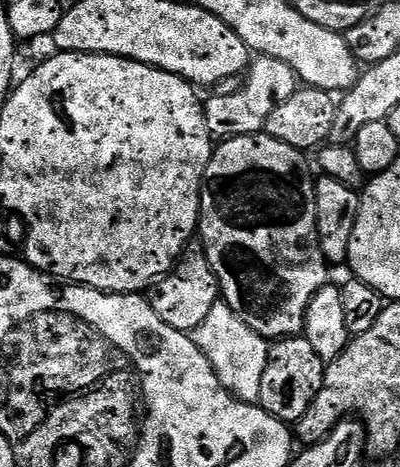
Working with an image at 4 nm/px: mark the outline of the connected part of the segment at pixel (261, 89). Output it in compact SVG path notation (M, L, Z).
M257 59L251 65L247 76L241 83L238 94L226 94L225 96L212 94L209 95L209 100L203 101L206 126L210 130L213 141L223 142L263 133L266 118L270 118L270 114L276 106L282 106L282 102L286 102L296 93L298 87L298 77L295 70L286 66L286 62L278 62L277 60Z

